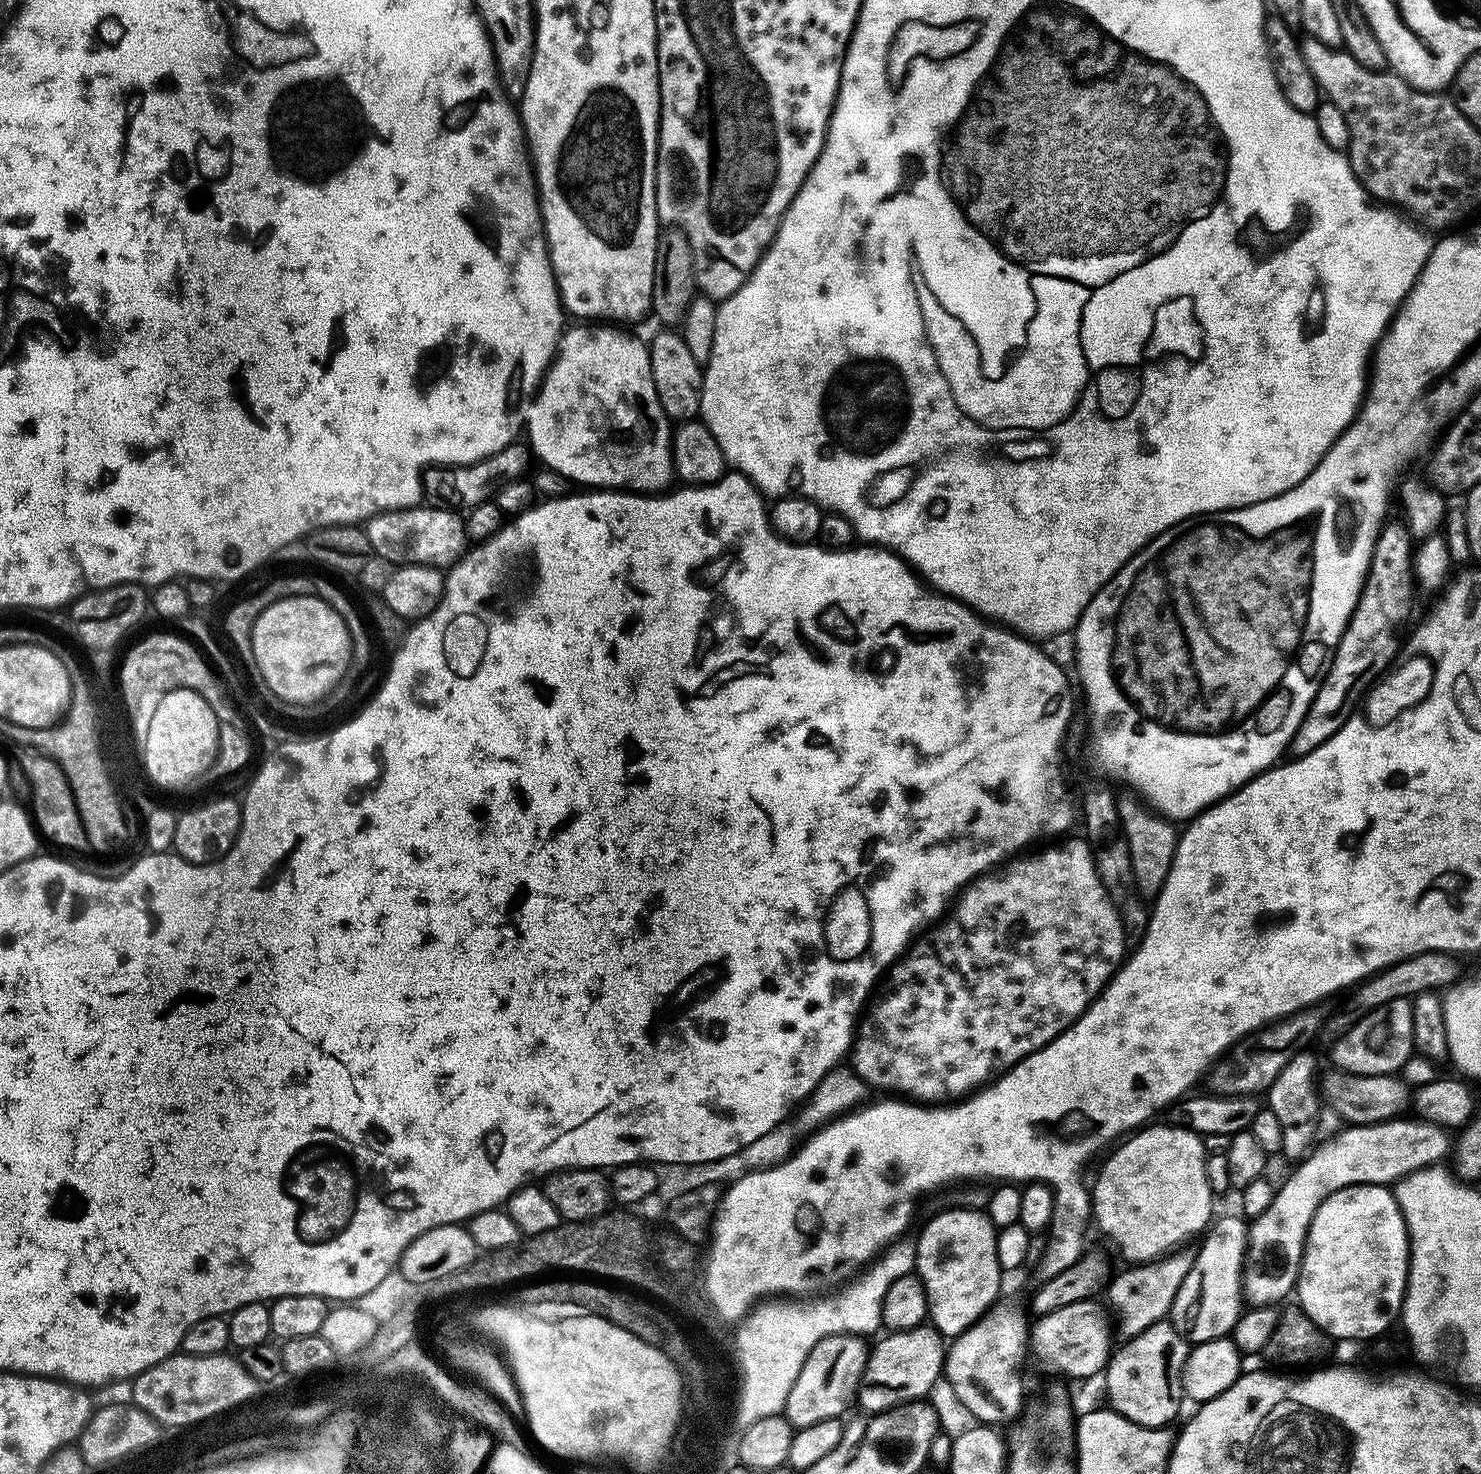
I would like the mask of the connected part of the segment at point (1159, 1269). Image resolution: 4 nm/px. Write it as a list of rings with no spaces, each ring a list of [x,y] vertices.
[[[1173,1250],[1155,1260],[1128,1266],[1132,1268],[1126,1269],[1117,1280],[1115,1277],[1107,1285],[1106,1293],[1108,1292],[1109,1300],[1120,1307],[1120,1326],[1125,1332],[1125,1337],[1142,1334],[1142,1330],[1154,1326],[1171,1313],[1174,1298],[1182,1282],[1186,1282],[1186,1274],[1190,1274],[1196,1262],[1195,1251],[1180,1251],[1184,1250]]]

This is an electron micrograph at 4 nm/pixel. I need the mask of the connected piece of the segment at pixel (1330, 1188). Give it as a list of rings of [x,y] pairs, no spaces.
[[[1414,1118],[1398,1119],[1346,1127],[1338,1140],[1322,1145],[1320,1150],[1314,1150],[1307,1158],[1301,1159],[1293,1167],[1297,1168],[1285,1178],[1284,1185],[1276,1188],[1270,1206],[1251,1221],[1248,1230],[1248,1245],[1242,1265],[1242,1296],[1247,1303],[1248,1300],[1252,1303],[1249,1305],[1279,1305],[1279,1300],[1295,1289],[1308,1227],[1327,1196],[1355,1184],[1395,1185],[1397,1180],[1419,1168],[1439,1165],[1443,1161],[1440,1159],[1449,1155],[1450,1136],[1439,1124]]]

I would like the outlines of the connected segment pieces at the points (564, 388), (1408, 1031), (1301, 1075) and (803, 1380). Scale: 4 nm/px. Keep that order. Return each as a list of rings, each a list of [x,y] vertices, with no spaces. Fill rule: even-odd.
[[[604,326],[608,328],[572,328],[569,327],[567,331],[561,335],[560,343],[557,347],[555,357],[548,369],[544,374],[543,380],[540,381],[538,385],[538,391],[535,393],[536,401],[533,402],[532,405],[528,408],[528,437],[526,437],[527,443],[530,445],[531,451],[535,453],[538,457],[538,460],[541,460],[541,465],[547,466],[549,469],[554,471],[558,471],[563,474],[567,480],[571,482],[575,482],[577,484],[588,484],[584,486],[591,486],[596,490],[631,490],[636,494],[660,494],[665,491],[669,487],[667,486],[671,480],[674,480],[674,473],[672,470],[672,433],[674,431],[673,425],[670,423],[668,415],[664,413],[662,410],[662,406],[658,402],[658,394],[654,390],[654,378],[652,377],[652,367],[650,366],[650,358],[648,357],[650,348],[647,343],[644,344],[639,340],[636,336],[631,336],[628,332],[619,332],[619,327],[616,326]]]
[[[1401,998],[1384,1010],[1369,1012],[1352,1028],[1335,1037],[1332,1060],[1337,1069],[1356,1076],[1391,1076],[1413,1055],[1412,1005]],[[1388,1012],[1388,1013],[1387,1013]]]
[[[1293,1051],[1290,1062],[1286,1062],[1282,1074],[1274,1078],[1266,1093],[1267,1111],[1272,1112],[1274,1118],[1278,1118],[1278,1126],[1282,1126],[1280,1152],[1286,1159],[1292,1160],[1291,1162],[1299,1161],[1309,1151],[1308,1146],[1316,1134],[1316,1119],[1319,1118],[1320,1106],[1322,1107],[1322,1100],[1318,1095],[1316,1056],[1308,1051]]]
[[[843,1334],[828,1336],[810,1350],[801,1373],[790,1390],[788,1400],[783,1406],[783,1415],[793,1429],[814,1426],[826,1418],[840,1418],[845,1414],[848,1403],[856,1396],[856,1387],[861,1387],[864,1367],[868,1361],[869,1349],[859,1335]]]

